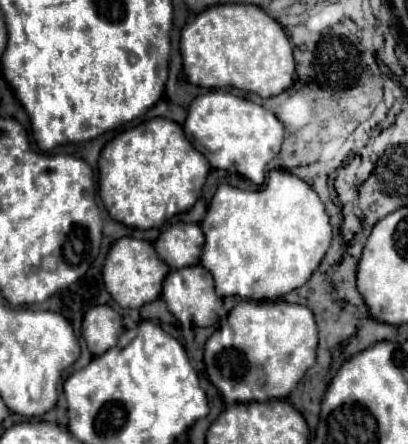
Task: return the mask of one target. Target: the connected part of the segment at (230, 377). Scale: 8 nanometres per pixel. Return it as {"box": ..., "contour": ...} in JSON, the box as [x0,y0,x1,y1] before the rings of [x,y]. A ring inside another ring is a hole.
{"box":[205,300,317,404],"contour":[[[285,300],[239,302],[205,342],[205,370],[227,404],[287,398],[315,364],[317,324],[313,312]]]}

